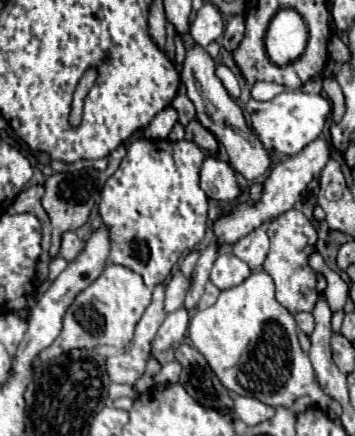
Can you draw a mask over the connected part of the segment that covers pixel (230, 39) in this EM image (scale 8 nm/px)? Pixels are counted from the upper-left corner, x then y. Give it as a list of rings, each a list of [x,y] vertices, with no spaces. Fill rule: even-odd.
[[[234,16],[224,30],[222,46],[232,52],[232,48],[236,48],[236,44],[240,44],[242,36],[244,36],[244,16]]]

